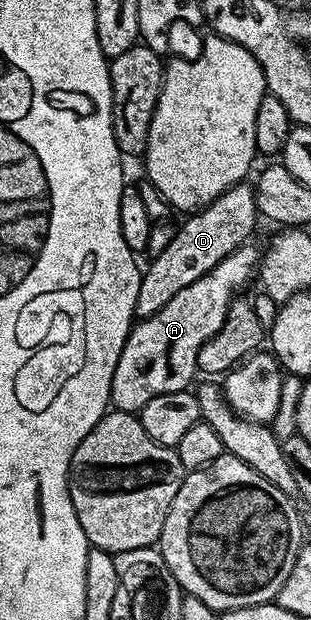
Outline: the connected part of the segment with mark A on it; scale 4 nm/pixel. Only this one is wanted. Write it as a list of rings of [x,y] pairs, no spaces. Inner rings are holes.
[[[254,243],[241,245],[228,255],[212,271],[208,271],[196,283],[184,287],[172,295],[160,311],[151,317],[143,317],[131,328],[128,339],[120,351],[116,371],[112,375],[110,405],[119,413],[137,414],[156,395],[168,395],[172,391],[190,389],[190,380],[198,373],[198,352],[200,347],[224,323],[224,315],[230,302],[246,284],[256,277],[260,264],[260,249]]]

